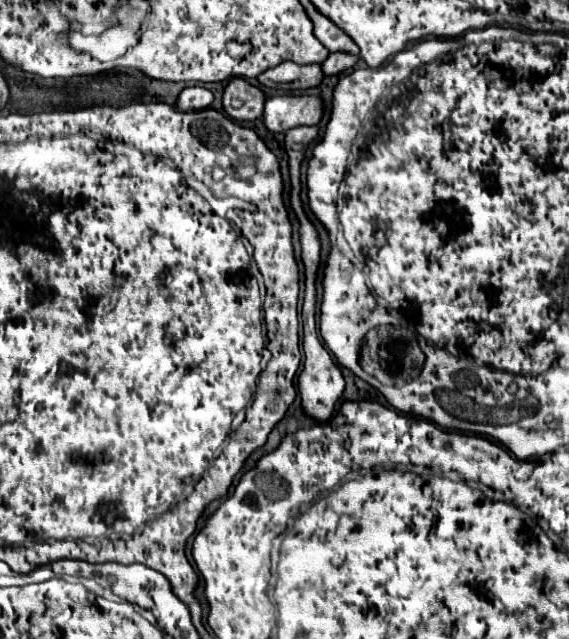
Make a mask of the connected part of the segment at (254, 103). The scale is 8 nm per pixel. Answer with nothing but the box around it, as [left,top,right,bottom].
[223,78,265,122]

